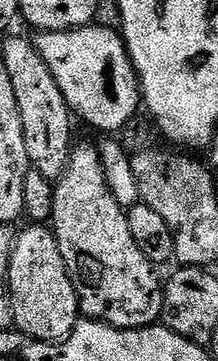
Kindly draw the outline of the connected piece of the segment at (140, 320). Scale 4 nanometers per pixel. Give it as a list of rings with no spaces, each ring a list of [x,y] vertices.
[[[73,147],[69,157],[68,164],[64,168],[64,175],[55,181],[54,206],[52,207],[52,218],[50,227],[56,233],[56,241],[60,247],[62,258],[68,267],[68,273],[72,279],[72,285],[76,287],[76,297],[80,299],[80,311],[89,320],[100,320],[104,324],[110,324],[113,328],[151,328],[161,319],[164,310],[164,289],[161,281],[156,281],[154,266],[146,258],[146,254],[142,254],[142,250],[138,250],[138,242],[134,242],[134,234],[130,234],[130,226],[125,209],[121,208],[120,203],[114,198],[114,194],[108,189],[108,180],[104,177],[104,163],[99,151],[96,152],[92,148]]]

